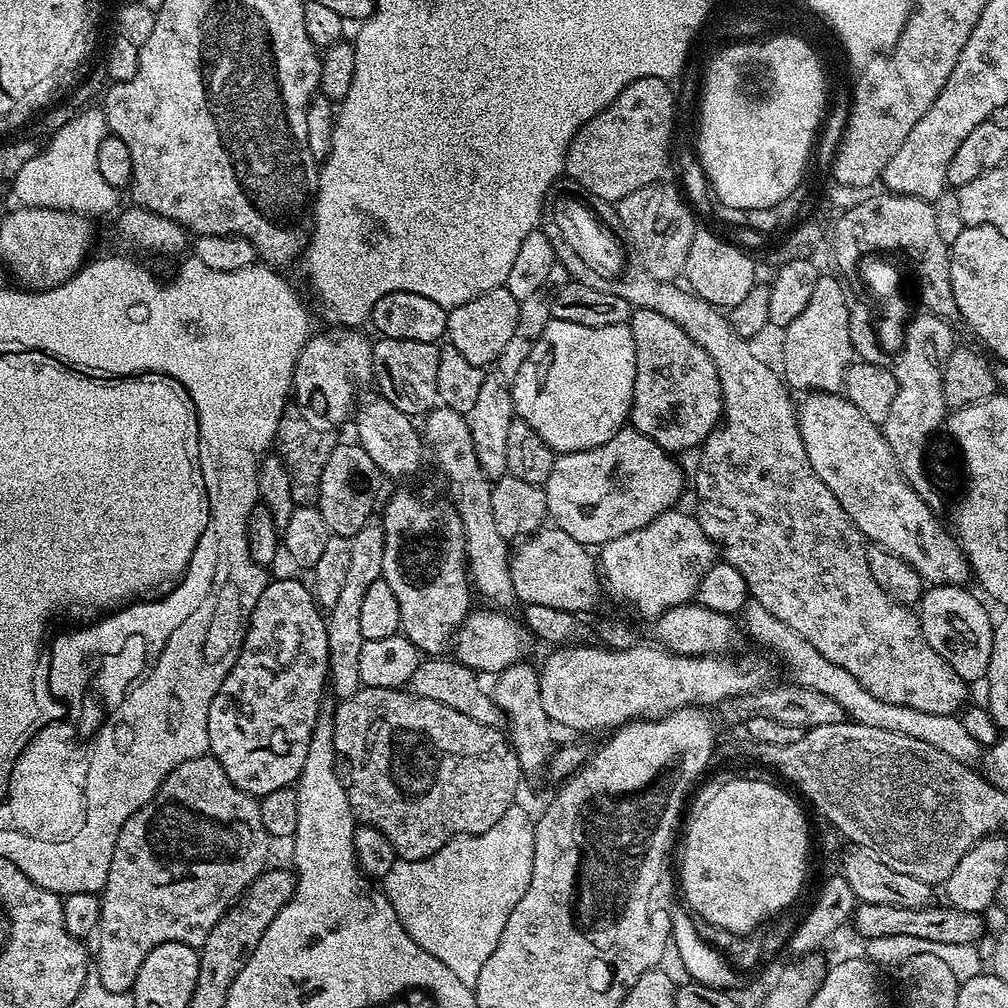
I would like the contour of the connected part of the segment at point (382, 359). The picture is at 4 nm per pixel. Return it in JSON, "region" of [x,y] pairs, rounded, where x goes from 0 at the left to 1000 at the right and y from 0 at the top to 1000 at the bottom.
{"region":[[[377,333],[369,341],[367,366],[373,372],[376,392],[382,393],[395,407],[410,415],[420,414],[434,404],[435,359],[437,345],[427,339],[407,339],[399,335]]]}

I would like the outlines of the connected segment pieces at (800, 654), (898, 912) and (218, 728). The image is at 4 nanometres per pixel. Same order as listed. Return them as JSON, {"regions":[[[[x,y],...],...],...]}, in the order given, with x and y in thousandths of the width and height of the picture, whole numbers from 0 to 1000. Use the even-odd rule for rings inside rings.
{"regions":[[[[744,593],[741,596],[736,614],[748,634],[755,635],[764,643],[770,643],[771,649],[778,654],[778,659],[786,670],[783,671],[785,678],[800,685],[812,685],[813,688],[827,692],[848,717],[871,720],[871,724],[883,724],[887,728],[899,728],[899,732],[911,732],[911,736],[923,736],[923,740],[935,744],[935,748],[942,748],[942,752],[961,760],[973,753],[974,739],[959,726],[958,720],[954,720],[951,709],[919,708],[919,704],[875,696],[875,692],[863,688],[863,685],[855,682],[851,673],[847,673],[841,665],[835,665],[835,661],[827,661],[823,653],[815,653],[815,649],[812,649],[812,645],[808,645],[808,641],[804,641],[804,637],[800,637],[796,629],[792,629],[792,625],[780,621],[780,617],[772,617],[772,613],[768,613],[768,609],[764,609],[764,605],[760,605],[751,595]]],[[[850,896],[845,906],[844,916],[849,917],[849,925],[857,935],[875,931],[883,927],[907,927],[907,931],[923,931],[923,935],[942,935],[943,937],[968,937],[976,925],[977,910],[971,905],[959,905],[943,899],[929,901],[892,901],[882,897]]],[[[274,573],[267,574],[265,581],[260,585],[260,593],[256,593],[256,601],[252,601],[252,605],[248,609],[246,614],[246,627],[242,631],[242,640],[238,643],[238,648],[234,654],[234,659],[228,665],[228,669],[224,669],[224,673],[220,677],[220,681],[216,681],[216,688],[212,688],[212,696],[208,696],[208,712],[206,713],[206,746],[209,749],[214,751],[214,754],[217,755],[218,759],[230,776],[241,786],[247,786],[249,790],[255,792],[268,788],[268,784],[280,784],[281,782],[291,781],[297,775],[300,764],[304,760],[304,752],[306,751],[306,745],[308,744],[308,732],[312,728],[313,723],[313,713],[319,709],[319,702],[317,702],[317,697],[321,694],[321,681],[323,685],[323,680],[327,675],[327,664],[325,662],[325,621],[323,618],[322,608],[319,606],[316,599],[313,597],[313,592],[312,590],[311,584],[306,583],[298,575],[274,575]]]]}

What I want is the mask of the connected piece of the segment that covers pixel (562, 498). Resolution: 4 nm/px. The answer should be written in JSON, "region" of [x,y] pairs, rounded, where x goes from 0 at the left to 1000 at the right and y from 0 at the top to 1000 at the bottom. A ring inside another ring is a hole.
{"region":[[[626,423],[616,425],[605,438],[592,444],[553,451],[544,479],[539,481],[547,519],[580,542],[598,542],[617,530],[637,526],[637,522],[664,507],[679,484],[679,472],[667,456],[670,455],[657,442]]]}

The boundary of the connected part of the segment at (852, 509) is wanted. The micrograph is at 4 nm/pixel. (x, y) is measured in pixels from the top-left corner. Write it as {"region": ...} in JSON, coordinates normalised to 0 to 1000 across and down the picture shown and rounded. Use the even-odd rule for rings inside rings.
{"region":[[[802,389],[795,393],[798,394],[796,394],[795,397],[792,397],[794,430],[796,431],[798,441],[800,442],[800,450],[804,454],[804,462],[808,462],[808,470],[812,470],[812,474],[815,474],[815,478],[819,478],[821,485],[829,491],[831,498],[835,502],[835,506],[839,506],[841,513],[851,522],[851,526],[856,530],[858,537],[869,540],[872,544],[883,546],[888,552],[898,556],[898,558],[900,558],[900,560],[902,560],[902,562],[904,562],[922,580],[959,580],[961,578],[959,576],[960,571],[962,575],[962,561],[953,537],[949,535],[943,527],[940,529],[939,526],[933,521],[932,514],[925,509],[925,504],[921,501],[922,497],[914,492],[913,489],[901,479],[901,475],[897,473],[895,466],[891,462],[891,458],[887,454],[887,446],[883,446],[883,438],[879,438],[874,422],[863,419],[863,415],[859,415],[859,411],[855,411],[855,407],[851,407],[851,403],[844,401],[836,392],[826,391],[824,389]]]}

